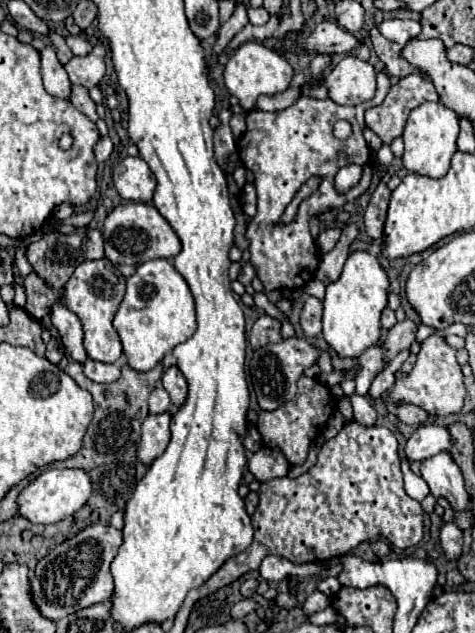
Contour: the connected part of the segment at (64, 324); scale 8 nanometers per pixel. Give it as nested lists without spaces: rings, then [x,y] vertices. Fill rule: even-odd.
[[[59,298],[55,306],[51,308],[51,324],[59,330],[59,338],[63,348],[69,352],[69,356],[77,362],[85,362],[87,354],[83,348],[83,332],[81,332],[81,322],[75,312],[71,312],[65,302]]]

